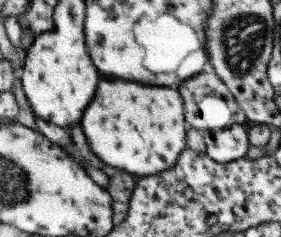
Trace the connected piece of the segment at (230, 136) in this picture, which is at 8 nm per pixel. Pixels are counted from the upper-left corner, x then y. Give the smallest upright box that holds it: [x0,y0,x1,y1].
[203,124,250,164]

